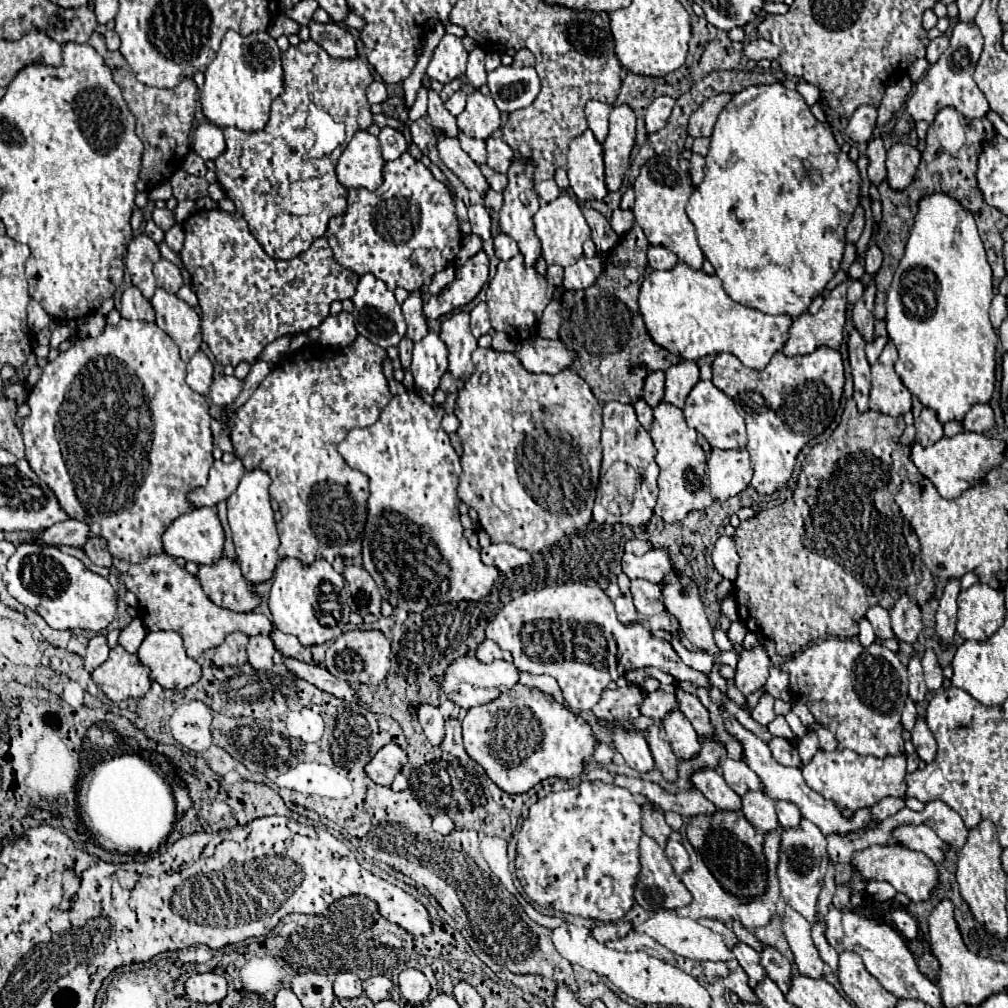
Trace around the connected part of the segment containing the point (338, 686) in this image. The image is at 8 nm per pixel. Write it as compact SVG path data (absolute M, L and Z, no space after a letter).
M282 657L284 659L284 665L294 673L298 675L300 679L316 685L318 689L326 691L326 693L332 693L340 699L346 699L346 701L352 701L352 703L358 703L358 697L356 697L356 691L342 679L334 677L330 671L326 671L324 665L308 665L304 661L298 661L294 657Z

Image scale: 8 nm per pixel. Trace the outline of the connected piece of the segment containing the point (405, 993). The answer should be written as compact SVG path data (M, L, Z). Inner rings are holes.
M404 969L398 977L398 987L402 997L410 1003L422 1003L430 995L430 983L418 969Z

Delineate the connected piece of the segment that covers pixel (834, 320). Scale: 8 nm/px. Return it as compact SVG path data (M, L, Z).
M848 278L844 283L840 283L828 299L824 299L824 305L820 307L820 311L816 315L804 313L800 317L794 319L792 327L790 327L790 337L782 349L782 353L786 357L794 357L794 355L806 355L812 353L818 347L830 347L830 349L840 349L842 339L844 339L844 327L846 327L846 289L854 282L853 279Z

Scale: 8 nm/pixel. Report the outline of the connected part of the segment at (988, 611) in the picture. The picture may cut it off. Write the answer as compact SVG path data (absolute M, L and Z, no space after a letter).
M984 583L958 595L958 635L968 641L988 641L1004 623L1004 593Z

